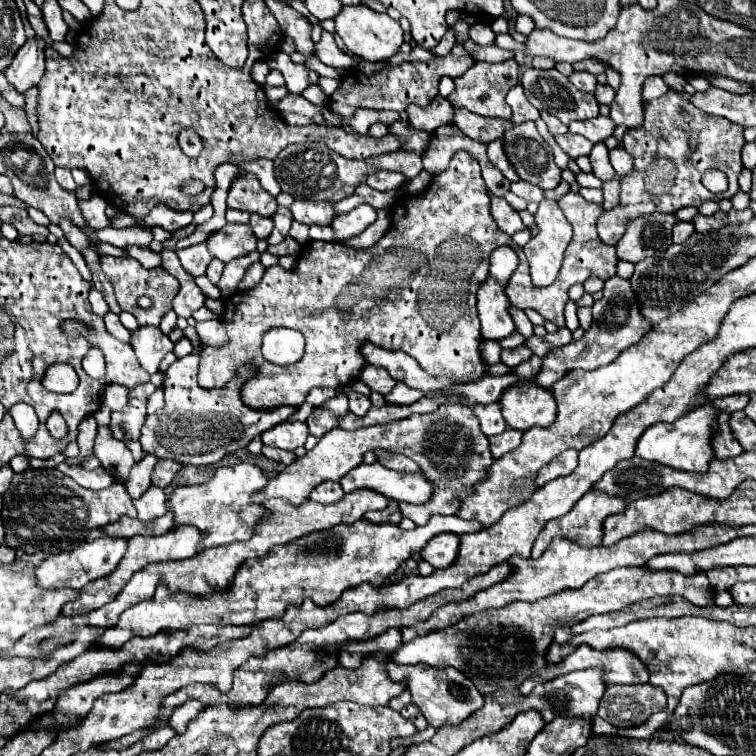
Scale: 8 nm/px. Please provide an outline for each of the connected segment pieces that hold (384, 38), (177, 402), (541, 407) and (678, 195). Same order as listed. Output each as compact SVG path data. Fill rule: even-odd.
M349 5L349 7L343 7L339 11L339 15L333 19L335 21L335 33L343 39L345 47L365 59L365 61L387 61L389 57L393 57L399 47L403 45L403 29L399 25L399 21L391 19L387 13L377 13L365 5Z
M191 353L183 359L177 359L165 371L163 391L165 391L165 407L155 415L149 415L139 443L145 455L175 459L183 465L211 465L219 463L225 455L235 453L251 443L255 435L283 423L289 415L297 411L297 407L277 407L277 409L251 409L241 399L241 387L256 374L252 365L239 368L237 374L221 389L201 389L197 385L197 353Z
M523 379L503 391L499 405L505 423L519 431L527 431L535 425L549 427L557 415L551 391Z
M669 91L659 99L645 105L645 123L637 129L629 129L623 135L623 147L633 157L633 171L619 179L621 199L619 207L603 211L597 223L597 231L603 243L615 245L627 227L627 221L651 215L655 211L675 213L681 207L699 207L703 201L731 199L737 191L737 177L743 169L741 147L745 145L743 127L715 115L707 115L683 99L677 91ZM707 169L721 169L729 179L725 193L711 193L703 187L701 177Z

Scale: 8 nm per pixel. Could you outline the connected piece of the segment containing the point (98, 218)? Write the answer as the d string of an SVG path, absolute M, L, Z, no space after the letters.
M91 195L91 199L79 201L79 211L89 227L93 229L109 227L109 219L105 219L105 201L99 195Z

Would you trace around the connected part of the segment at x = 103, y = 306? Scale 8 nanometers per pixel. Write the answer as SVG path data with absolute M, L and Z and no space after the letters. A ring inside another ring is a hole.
M92 286L88 300L94 313L104 317L109 312L109 307L101 294L94 286Z

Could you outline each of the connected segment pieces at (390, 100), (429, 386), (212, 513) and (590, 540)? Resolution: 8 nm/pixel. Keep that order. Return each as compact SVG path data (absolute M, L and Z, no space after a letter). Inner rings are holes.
M455 43L453 51L443 57L433 57L429 61L407 61L401 63L399 67L385 67L378 73L373 75L365 75L357 71L357 79L353 77L345 77L341 81L341 87L337 89L337 93L331 97L331 109L337 111L343 117L351 117L357 107L365 107L365 109L391 109L391 111L405 111L409 103L417 103L417 105L429 105L429 101L437 95L437 85L441 77L448 76L457 79L471 65L473 65L473 57L465 51L463 43Z
M369 343L369 345L363 347L363 355L365 355L367 363L385 367L397 383L405 383L405 385L409 385L413 389L419 389L423 393L439 391L439 389L445 389L445 387L453 385L449 379L427 375L407 353L385 351L385 349L375 347L375 345Z
M253 463L219 467L209 483L175 487L175 491L165 501L165 507L167 511L173 513L173 527L193 525L203 533L203 539L199 541L199 553L201 553L207 547L247 541L253 535L253 527L267 513L261 505L249 503L249 499L255 491L263 489L265 485L267 485L265 473Z
M595 489L587 491L587 495L583 495L583 499L579 503L575 503L575 507L567 515L563 515L559 519L551 519L551 523L547 523L547 527L535 539L535 547L531 551L531 557L539 557L547 549L547 543L555 535L567 535L567 539L579 539L577 543L583 547L601 545L603 543L603 521L613 513L621 513L623 509L625 509L625 499L619 499L615 495L607 495L607 493L601 493Z

